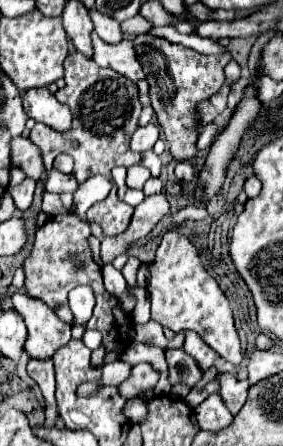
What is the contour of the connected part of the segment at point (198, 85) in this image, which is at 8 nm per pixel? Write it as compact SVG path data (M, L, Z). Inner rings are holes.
M141 34L133 40L139 52L139 62L147 74L151 86L151 106L157 114L157 122L169 144L169 152L177 162L193 160L197 154L197 102L211 98L225 84L223 68L231 60L231 54L205 56L179 44L171 44L151 34Z

